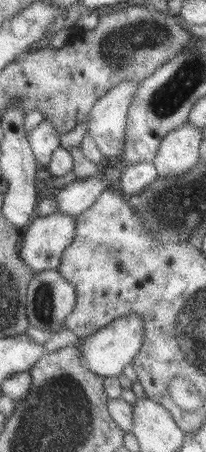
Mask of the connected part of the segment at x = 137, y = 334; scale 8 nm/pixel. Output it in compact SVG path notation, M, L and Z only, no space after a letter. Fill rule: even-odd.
M131 314L110 323L97 333L87 338L81 338L80 349L84 353L86 364L103 377L119 377L125 373L129 365L136 363L146 342L148 329L145 320L137 314Z

